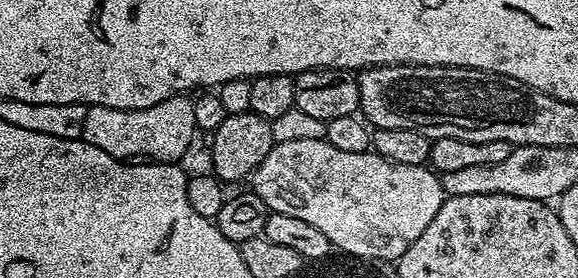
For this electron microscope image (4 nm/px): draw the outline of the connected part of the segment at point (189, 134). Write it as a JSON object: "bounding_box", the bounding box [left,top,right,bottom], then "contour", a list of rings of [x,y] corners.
{"bounding_box":[81,94,196,162],"contour":[[[179,94],[140,110],[120,110],[112,106],[87,107],[81,139],[92,146],[100,146],[104,154],[112,154],[112,158],[117,160],[130,162],[135,158],[149,158],[154,162],[178,162],[189,150],[194,135],[196,114],[193,99],[189,95]]]}

